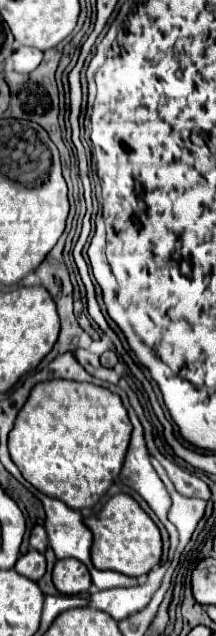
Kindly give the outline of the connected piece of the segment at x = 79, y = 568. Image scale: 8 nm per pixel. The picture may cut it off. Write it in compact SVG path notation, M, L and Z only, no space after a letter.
M62 559L56 561L52 571L52 581L56 589L64 595L78 595L90 589L92 579L86 565L78 559Z

